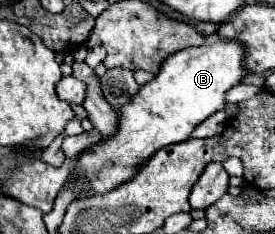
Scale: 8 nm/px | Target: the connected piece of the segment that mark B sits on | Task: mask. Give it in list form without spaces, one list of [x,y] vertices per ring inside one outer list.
[[[217,37],[215,41],[205,43],[201,47],[189,47],[189,49],[169,55],[163,61],[159,73],[153,77],[153,81],[141,85],[139,93],[127,105],[123,105],[119,109],[119,131],[115,133],[115,137],[101,141],[99,145],[91,147],[77,159],[81,177],[91,179],[91,189],[85,195],[105,193],[105,191],[113,189],[115,185],[125,183],[129,177],[133,177],[135,169],[141,163],[145,163],[157,149],[185,141],[201,121],[205,121],[209,115],[225,109],[225,93],[233,85],[241,83],[243,77],[247,75],[245,59],[247,59],[247,53],[245,53],[243,43],[227,39],[227,37]]]

